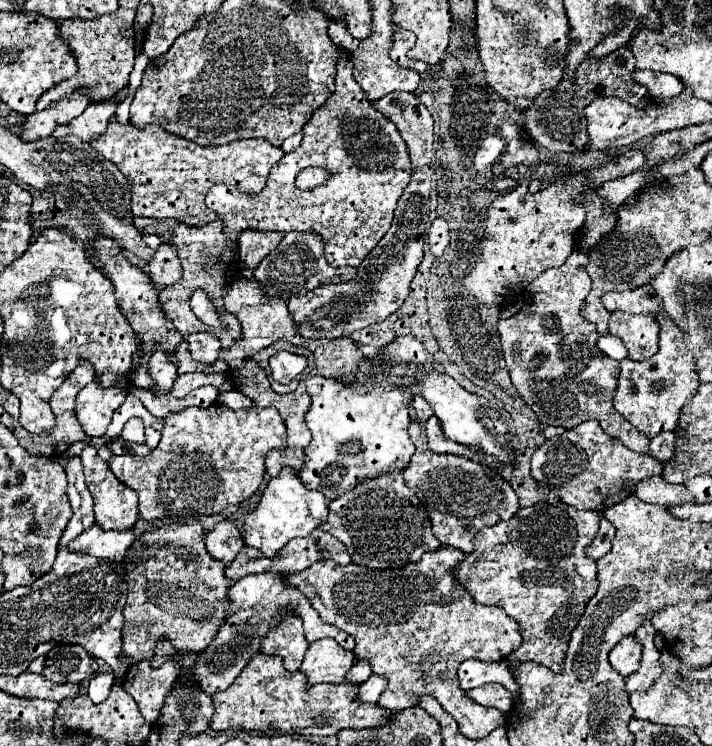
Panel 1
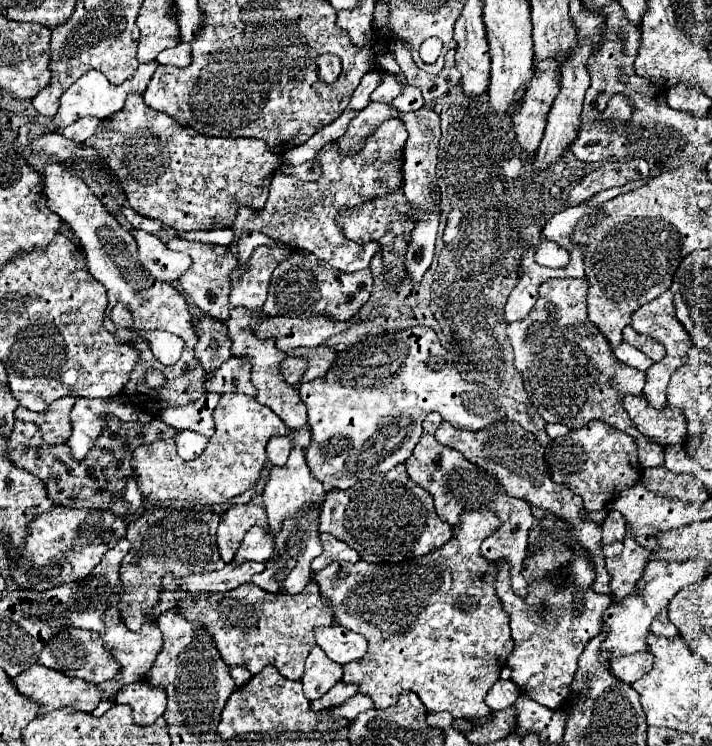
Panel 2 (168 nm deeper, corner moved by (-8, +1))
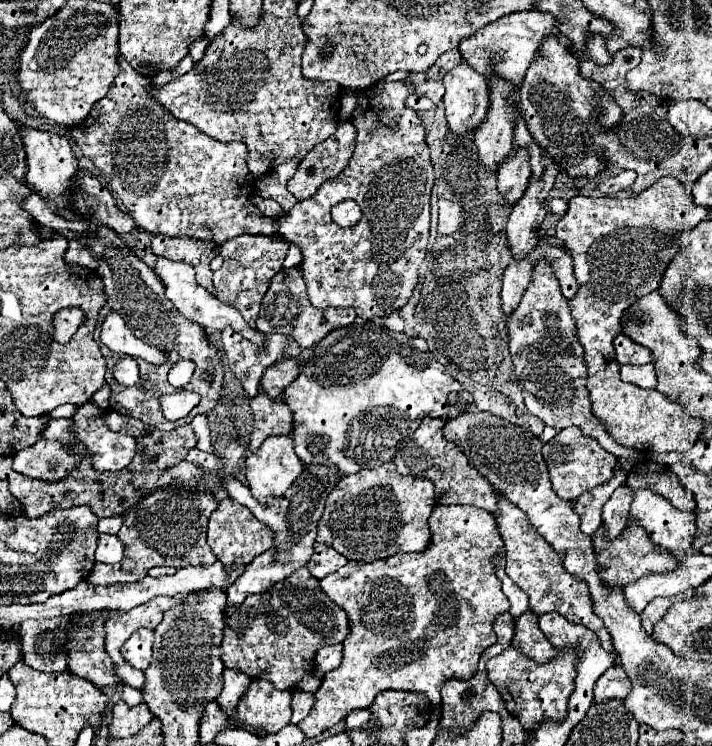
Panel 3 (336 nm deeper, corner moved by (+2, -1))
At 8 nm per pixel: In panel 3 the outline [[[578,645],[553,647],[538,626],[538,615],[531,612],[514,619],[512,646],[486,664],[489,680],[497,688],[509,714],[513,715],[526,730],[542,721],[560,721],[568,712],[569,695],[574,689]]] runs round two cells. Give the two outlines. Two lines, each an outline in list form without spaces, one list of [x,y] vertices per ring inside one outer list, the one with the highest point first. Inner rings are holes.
[[[531,609],[514,619],[512,645],[520,646],[522,653],[527,654],[527,657],[534,662],[549,662],[556,653],[553,644],[539,629],[538,615],[531,612]]]
[[[512,645],[486,664],[486,673],[488,673],[489,680],[493,682],[497,688],[501,699],[505,701],[505,706],[509,714],[513,715],[526,730],[531,730],[535,725],[542,721],[560,721],[565,718],[568,712],[569,695],[574,689],[574,681],[576,677],[576,662],[578,659],[578,645],[574,647],[555,647],[556,653],[554,658],[549,662],[540,663],[534,662],[527,654],[522,653],[521,647]]]

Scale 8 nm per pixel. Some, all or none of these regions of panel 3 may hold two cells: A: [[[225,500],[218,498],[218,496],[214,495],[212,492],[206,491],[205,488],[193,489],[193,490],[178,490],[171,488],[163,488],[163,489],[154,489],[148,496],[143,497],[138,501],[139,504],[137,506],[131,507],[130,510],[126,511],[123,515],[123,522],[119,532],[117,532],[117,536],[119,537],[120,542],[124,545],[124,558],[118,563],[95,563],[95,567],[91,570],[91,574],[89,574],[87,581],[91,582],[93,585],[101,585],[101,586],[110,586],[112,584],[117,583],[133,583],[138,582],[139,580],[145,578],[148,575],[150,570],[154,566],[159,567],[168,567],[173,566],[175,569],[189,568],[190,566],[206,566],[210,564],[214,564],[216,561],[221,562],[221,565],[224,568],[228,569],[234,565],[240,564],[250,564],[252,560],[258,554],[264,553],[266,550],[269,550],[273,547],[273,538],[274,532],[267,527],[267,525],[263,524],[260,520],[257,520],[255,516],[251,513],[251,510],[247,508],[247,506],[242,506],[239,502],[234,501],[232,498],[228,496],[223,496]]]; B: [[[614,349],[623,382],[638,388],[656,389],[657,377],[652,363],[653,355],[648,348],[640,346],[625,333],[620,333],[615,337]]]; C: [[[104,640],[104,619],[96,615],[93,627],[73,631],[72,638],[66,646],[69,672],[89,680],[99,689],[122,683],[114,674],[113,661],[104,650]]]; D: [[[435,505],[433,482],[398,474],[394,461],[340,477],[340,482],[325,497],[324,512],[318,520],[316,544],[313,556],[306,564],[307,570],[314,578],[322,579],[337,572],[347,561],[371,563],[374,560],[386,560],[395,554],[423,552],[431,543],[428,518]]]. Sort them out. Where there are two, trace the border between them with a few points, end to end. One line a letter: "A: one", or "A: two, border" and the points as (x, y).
A: two, border (219, 498), (215, 509), (208, 516), (206, 532), (206, 542), (217, 560)
B: two, border (651, 363), (635, 364), (620, 365)
C: one
D: two, border (316, 542), (327, 543), (347, 560)

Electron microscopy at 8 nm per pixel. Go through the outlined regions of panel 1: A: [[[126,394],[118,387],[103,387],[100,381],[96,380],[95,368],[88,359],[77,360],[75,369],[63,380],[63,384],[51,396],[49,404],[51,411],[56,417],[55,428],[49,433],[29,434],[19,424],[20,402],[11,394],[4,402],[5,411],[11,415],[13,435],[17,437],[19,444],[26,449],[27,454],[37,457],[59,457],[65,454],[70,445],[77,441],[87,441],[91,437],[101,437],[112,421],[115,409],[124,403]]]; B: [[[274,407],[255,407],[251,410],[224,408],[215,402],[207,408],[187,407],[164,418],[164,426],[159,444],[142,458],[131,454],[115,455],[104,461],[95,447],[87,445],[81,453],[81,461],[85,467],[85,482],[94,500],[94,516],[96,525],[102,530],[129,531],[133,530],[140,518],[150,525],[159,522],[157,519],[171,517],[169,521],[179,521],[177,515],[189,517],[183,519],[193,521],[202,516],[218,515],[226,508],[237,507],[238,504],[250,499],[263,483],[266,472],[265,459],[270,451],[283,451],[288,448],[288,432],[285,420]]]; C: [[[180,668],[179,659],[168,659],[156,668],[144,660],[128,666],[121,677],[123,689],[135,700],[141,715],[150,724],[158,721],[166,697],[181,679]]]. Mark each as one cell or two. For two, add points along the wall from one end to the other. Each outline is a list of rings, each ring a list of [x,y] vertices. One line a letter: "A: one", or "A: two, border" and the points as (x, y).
A: two, border (95, 380), (88, 382), (76, 394), (74, 404), (74, 413), (90, 437)
B: two, border (108, 461), (107, 464), (114, 475), (137, 495), (137, 511), (140, 517)
C: one

